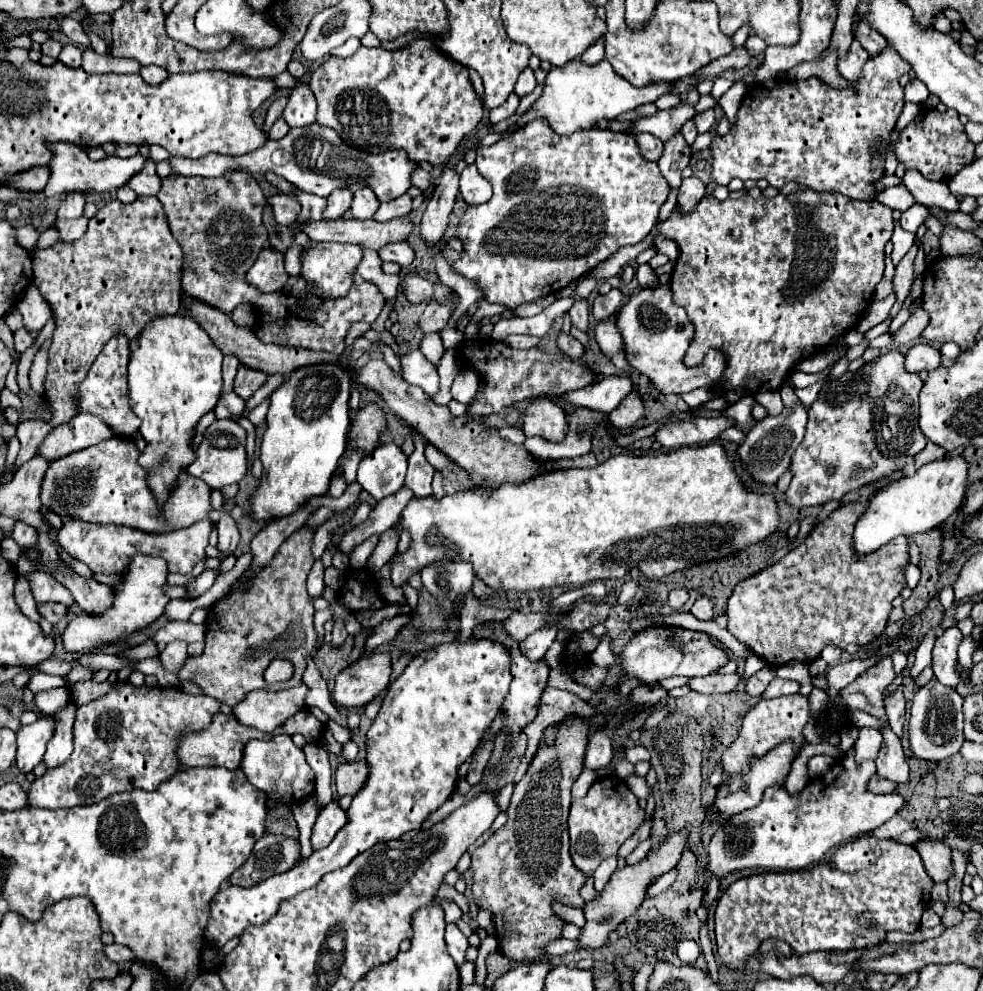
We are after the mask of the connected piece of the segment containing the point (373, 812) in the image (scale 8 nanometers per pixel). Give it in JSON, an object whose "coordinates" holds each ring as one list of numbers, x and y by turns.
{"coordinates":[[474,637,466,643,460,643,460,641,440,643,430,651,418,653,408,663,404,673,388,685,388,693,382,701,380,713,376,715,372,727,368,729,368,735,366,735,368,779,362,785,362,789,354,795,352,805,346,811,346,817,348,817,346,825,338,831,338,835,328,847,314,851,308,859,302,859,290,871,270,877,248,889,230,885,220,893,216,893,210,901,210,919,204,935,206,945,212,949,224,947,230,939,240,937,248,927,268,923,278,913,278,907,282,901,292,899,294,895,316,887,326,873,346,867,362,851,370,849,380,841,398,839,406,831,420,829,424,819,430,813,434,813,454,793,456,781,458,781,458,767,474,753,486,729,498,715,512,683,510,663,512,663,512,655,508,647,492,639,474,639]]}

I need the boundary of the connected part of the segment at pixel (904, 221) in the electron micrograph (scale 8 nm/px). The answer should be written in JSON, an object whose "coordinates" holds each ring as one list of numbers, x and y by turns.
{"coordinates":[[914,203,910,209,906,209,906,211,902,213,902,217,900,217,900,227,906,229,906,231,910,231,910,233,916,233,918,227,920,227,926,219,930,219,930,217,932,217,932,213,930,213,928,207,924,207,924,205,920,205,920,203]]}

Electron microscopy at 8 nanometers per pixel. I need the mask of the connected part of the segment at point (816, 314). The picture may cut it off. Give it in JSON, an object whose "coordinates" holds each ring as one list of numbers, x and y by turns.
{"coordinates":[[806,191,806,195,802,195,802,201,790,201,788,197,784,195,776,195,772,199,768,197,758,197,758,199,752,199,750,195,744,195,740,199,726,199,726,201,718,201,714,197,704,197,690,213,680,213,678,207,674,207,672,215,664,221,658,223,658,227,654,229,656,233,650,233,636,245,630,245,618,249,610,259,602,261,596,269,592,269,590,273,584,275,584,279,596,279,596,281,606,281,614,275,620,273,620,269,630,263,632,259,636,259,642,251,646,251,654,245,653,237,660,233,662,237,666,239,672,239,678,243,680,247,680,257,676,261,676,267,674,267,674,273,670,277,670,289,674,293,674,303,684,307,686,313,688,313,688,319,694,323,694,329,696,329,696,335,690,343,690,349,684,357,684,365,686,367,694,367,694,365,700,365,702,359,706,357,706,353,710,349,714,351,720,351,724,353,726,357,726,369,724,369,724,377,720,377,720,381,716,383,716,389,722,389,722,391,734,391,734,389,740,389,744,395,758,395,758,393,766,393,766,391,780,391,786,383,786,379,790,377,790,373,794,371,794,367,806,359,804,355,812,355,814,349,806,351,806,345,812,345,816,347,816,351,822,347,828,347,832,341,840,341,844,337,846,331,850,331,852,327,858,325,860,317,864,317,864,311,868,309,870,301,872,301,872,295,874,295,874,289,876,285,880,283,882,275,884,275,884,247,886,243,890,241,892,237,892,229,894,229,894,219,892,219,892,209,878,203,878,201,858,201,858,199,852,199,852,197,844,197,842,193,818,193,818,191]]}

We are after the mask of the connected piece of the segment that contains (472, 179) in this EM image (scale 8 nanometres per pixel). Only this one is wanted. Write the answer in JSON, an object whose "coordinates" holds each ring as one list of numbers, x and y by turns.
{"coordinates":[[468,165,460,173,460,193,468,205,478,205,492,197,492,185,480,175,476,165]]}

